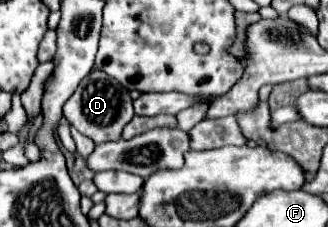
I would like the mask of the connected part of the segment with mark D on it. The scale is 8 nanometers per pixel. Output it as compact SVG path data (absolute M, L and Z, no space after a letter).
M93 69L79 83L79 89L71 95L71 99L65 103L63 115L75 129L79 129L83 135L91 137L99 145L99 143L105 143L105 141L117 141L121 137L123 127L135 115L131 103L133 101L129 97L129 91L121 83L111 79L107 73Z

